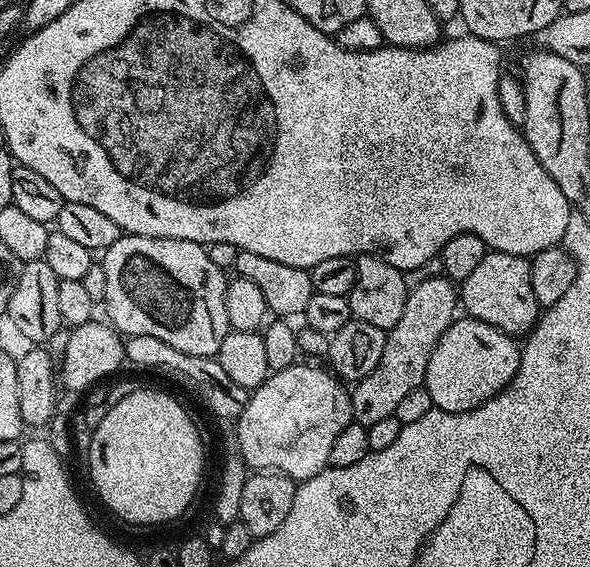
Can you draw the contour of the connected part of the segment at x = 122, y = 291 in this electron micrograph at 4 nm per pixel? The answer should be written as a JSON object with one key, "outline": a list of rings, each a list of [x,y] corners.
{"outline":[[[122,235],[109,249],[103,250],[102,257],[104,257],[102,258],[102,264],[106,271],[106,295],[104,296],[102,305],[103,308],[108,308],[109,318],[107,317],[107,320],[117,333],[123,335],[125,338],[137,337],[138,335],[154,335],[154,339],[162,339],[162,343],[166,343],[186,355],[215,358],[218,347],[222,347],[222,339],[226,339],[226,335],[230,331],[226,307],[226,295],[229,282],[226,278],[224,279],[226,277],[225,270],[214,267],[214,262],[210,260],[210,255],[205,246],[198,244],[196,241],[187,241],[186,239]]]}

